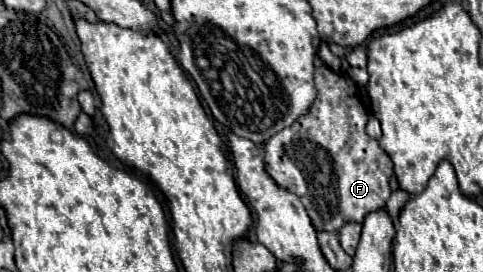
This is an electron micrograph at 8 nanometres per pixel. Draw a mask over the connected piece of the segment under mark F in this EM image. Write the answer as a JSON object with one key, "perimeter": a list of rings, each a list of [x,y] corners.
{"perimeter":[[[320,66],[314,74],[318,96],[310,110],[300,116],[290,128],[284,128],[276,136],[272,136],[264,146],[264,162],[268,174],[276,180],[278,186],[292,190],[300,196],[308,216],[316,230],[336,232],[344,222],[362,222],[368,210],[380,210],[390,196],[390,176],[394,174],[394,164],[390,156],[380,148],[380,144],[366,134],[368,110],[364,108],[358,88],[346,76],[336,74],[328,66]]]}

